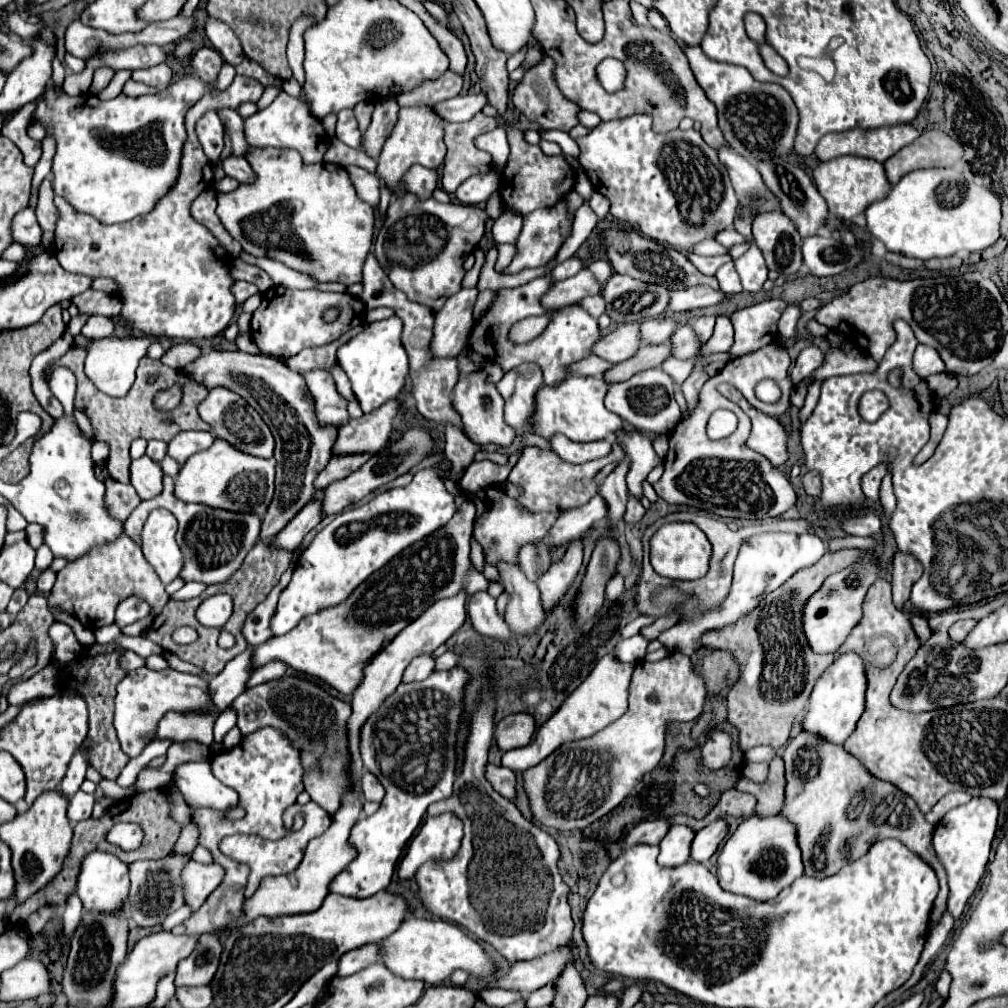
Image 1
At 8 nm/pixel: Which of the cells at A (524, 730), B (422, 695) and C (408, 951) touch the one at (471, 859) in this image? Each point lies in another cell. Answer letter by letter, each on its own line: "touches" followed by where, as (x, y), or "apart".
A: touches (494, 734)
B: touches (444, 798)
C: touches (460, 927)

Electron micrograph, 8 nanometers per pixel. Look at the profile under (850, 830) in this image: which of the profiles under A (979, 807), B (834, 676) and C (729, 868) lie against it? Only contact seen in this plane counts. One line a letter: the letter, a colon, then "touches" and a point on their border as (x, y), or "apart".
A: touches (941, 861)
B: touches (820, 736)
C: touches (797, 839)

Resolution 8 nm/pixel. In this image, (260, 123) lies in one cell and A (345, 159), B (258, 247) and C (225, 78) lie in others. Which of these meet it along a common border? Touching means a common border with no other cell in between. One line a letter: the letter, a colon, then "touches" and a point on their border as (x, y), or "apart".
A: touches (326, 150)
B: touches (287, 149)
C: apart

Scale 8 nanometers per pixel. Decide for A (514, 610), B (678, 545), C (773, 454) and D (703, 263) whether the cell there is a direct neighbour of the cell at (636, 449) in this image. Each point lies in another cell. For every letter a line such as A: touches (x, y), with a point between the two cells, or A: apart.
A: apart
B: apart
C: apart
D: apart

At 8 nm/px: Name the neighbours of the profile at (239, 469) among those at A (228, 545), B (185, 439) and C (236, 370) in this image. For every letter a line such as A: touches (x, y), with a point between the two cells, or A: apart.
A: touches (209, 505)
B: touches (200, 451)
C: touches (275, 485)

